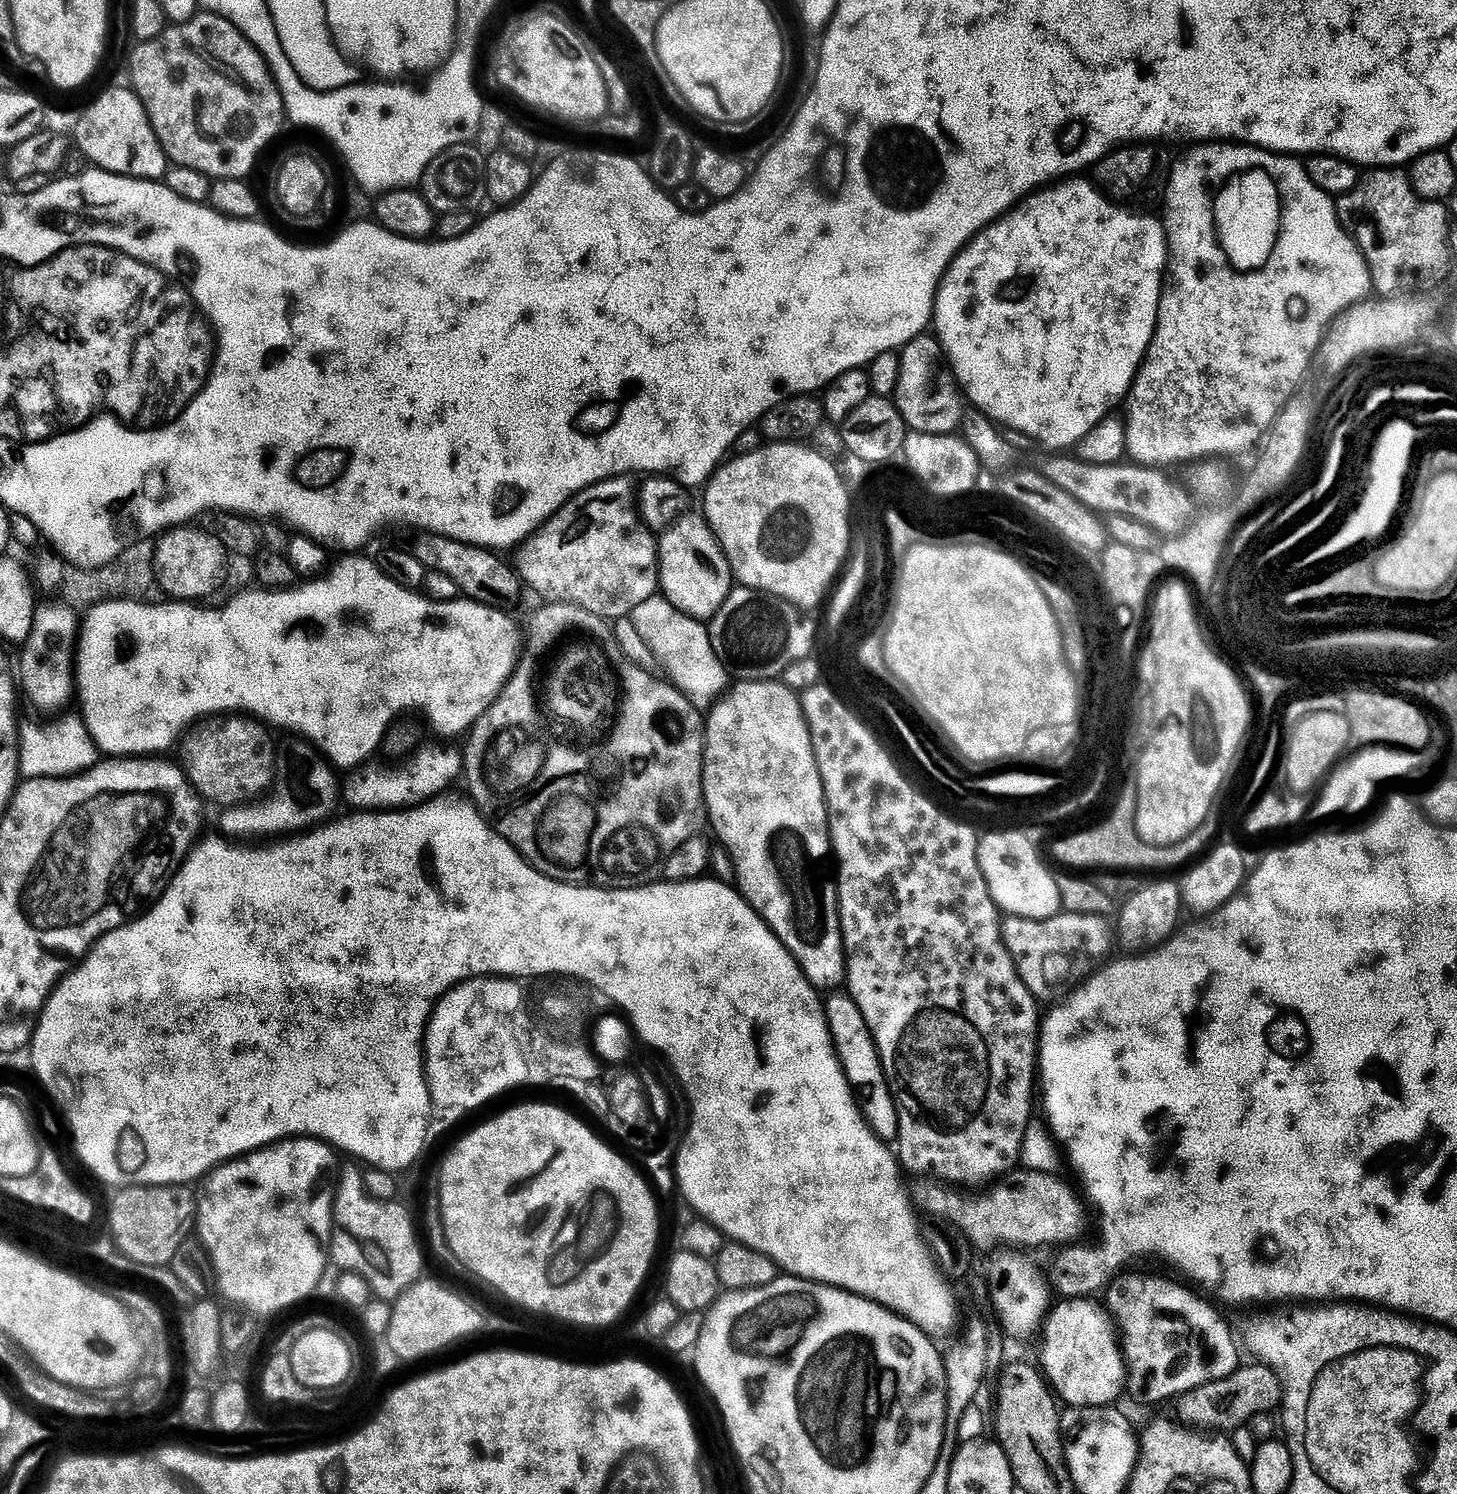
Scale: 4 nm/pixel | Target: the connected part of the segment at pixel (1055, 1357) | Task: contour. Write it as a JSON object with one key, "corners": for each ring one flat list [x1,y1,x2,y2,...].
{"corners":[[1064,1298,1049,1311,1042,1334,1044,1340,1043,1375,1054,1389,1055,1395,1072,1408,1102,1408,1117,1403,1116,1399,1126,1388,1128,1370,1126,1356,1122,1351,1122,1340,1117,1325,1103,1303,1095,1304,1092,1298]]}

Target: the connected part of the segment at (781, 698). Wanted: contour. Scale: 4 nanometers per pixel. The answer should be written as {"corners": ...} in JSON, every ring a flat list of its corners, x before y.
{"corners":[[766,680,740,682,707,713,704,807,710,828,712,824,716,831,715,839,720,839,719,843,733,860,740,895,788,947,788,953,799,962,804,977,816,989,839,989,836,987,846,980,846,965,840,929,840,894,828,834,828,807,804,706,791,688,782,682]]}

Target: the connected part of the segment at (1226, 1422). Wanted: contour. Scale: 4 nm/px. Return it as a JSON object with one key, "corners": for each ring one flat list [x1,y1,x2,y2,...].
{"corners":[[1252,1362,1252,1365,1241,1366,1236,1369,1233,1376,1227,1380,1216,1380,1212,1384,1207,1384,1201,1388,1195,1388,1188,1392,1188,1404,1184,1404,1184,1416,1188,1416,1188,1420,1204,1420,1204,1427,1207,1424,1216,1424,1216,1434,1228,1434,1233,1430,1247,1425,1254,1414,1259,1412,1272,1412,1273,1409,1281,1403,1282,1385,1280,1380,1272,1370,1259,1362]]}

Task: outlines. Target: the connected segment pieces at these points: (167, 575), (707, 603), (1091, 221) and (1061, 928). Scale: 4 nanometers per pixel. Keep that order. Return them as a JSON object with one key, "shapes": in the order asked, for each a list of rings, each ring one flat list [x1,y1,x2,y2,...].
{"shapes":[[[177,526,165,531,156,540,156,582,159,591,164,591,165,597,176,602,204,602,207,596,212,596,224,584,228,576,228,560,230,553,208,532,200,526]],[[700,514,684,516,673,528,667,528,659,537,659,591,665,600,670,601,682,614,692,616,701,622,711,621,714,614,726,602,726,598,734,587,732,567,728,565,726,554,718,542,718,538,712,533,712,527]],[[1068,178,1055,186,1045,187,1021,200,1011,212,978,233,952,259,951,266,940,279,940,289,936,291,934,335,944,349,948,367,952,369,967,403,969,400,978,411,985,412,989,421,1000,426,1005,424,1040,444,1046,444,1050,450,1075,449,1088,431,1109,415,1119,400,1121,403,1127,397,1154,336,1160,293,1168,266,1168,238,1164,234,1163,223,1157,217,1155,220,1152,216,1135,216,1124,208,1127,207,1113,202,1088,178]],[[1061,914,1049,920,1027,920,1021,916,1008,916,1003,921,1004,945,1022,978,1037,1001,1059,1001,1093,975,1092,963,1108,952,1112,940,1108,928,1098,916]]]}

